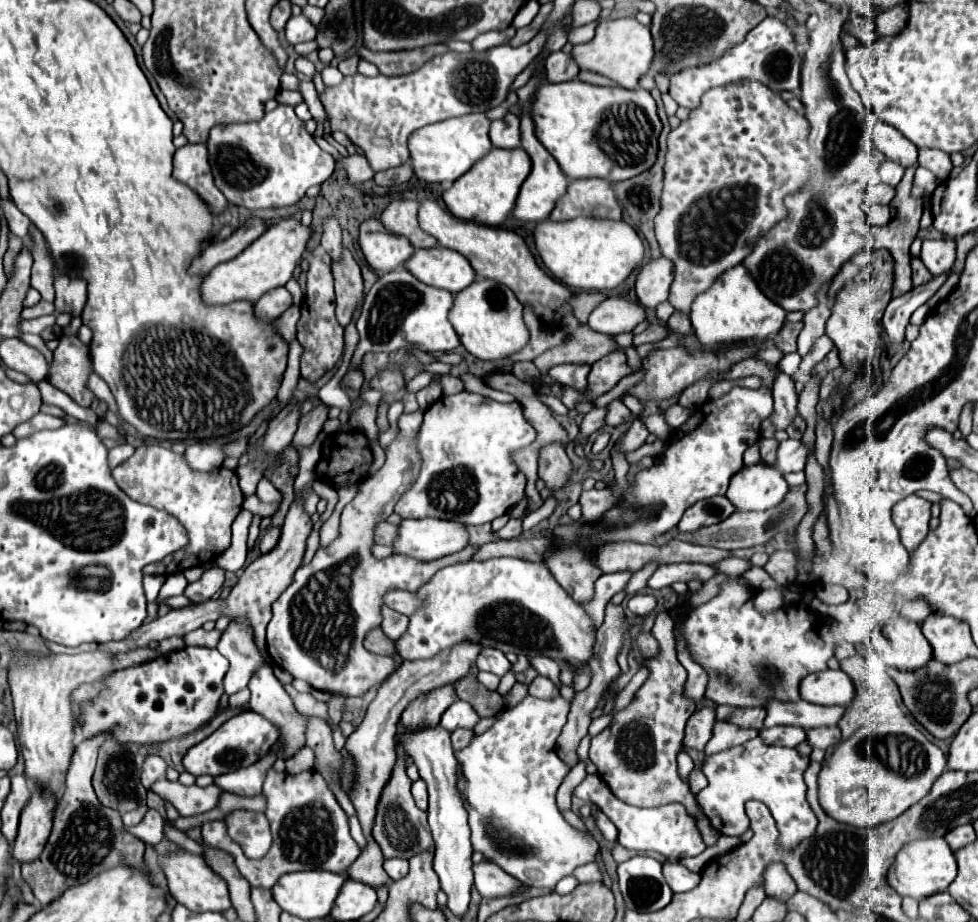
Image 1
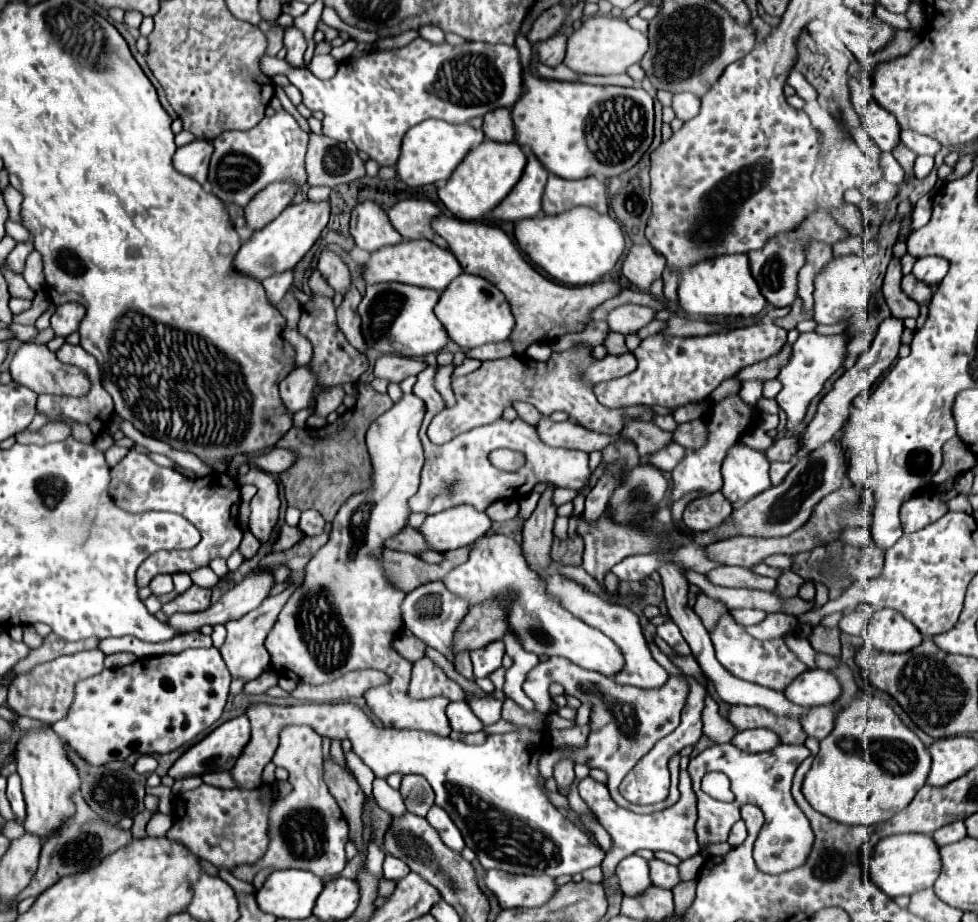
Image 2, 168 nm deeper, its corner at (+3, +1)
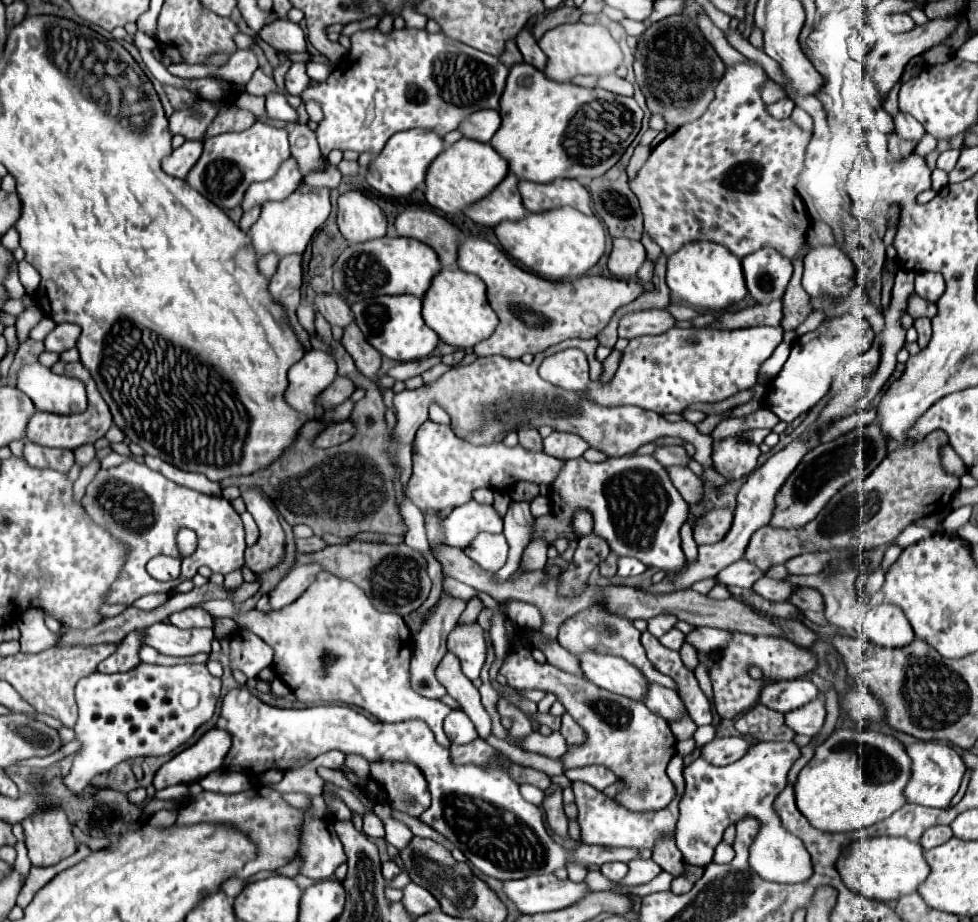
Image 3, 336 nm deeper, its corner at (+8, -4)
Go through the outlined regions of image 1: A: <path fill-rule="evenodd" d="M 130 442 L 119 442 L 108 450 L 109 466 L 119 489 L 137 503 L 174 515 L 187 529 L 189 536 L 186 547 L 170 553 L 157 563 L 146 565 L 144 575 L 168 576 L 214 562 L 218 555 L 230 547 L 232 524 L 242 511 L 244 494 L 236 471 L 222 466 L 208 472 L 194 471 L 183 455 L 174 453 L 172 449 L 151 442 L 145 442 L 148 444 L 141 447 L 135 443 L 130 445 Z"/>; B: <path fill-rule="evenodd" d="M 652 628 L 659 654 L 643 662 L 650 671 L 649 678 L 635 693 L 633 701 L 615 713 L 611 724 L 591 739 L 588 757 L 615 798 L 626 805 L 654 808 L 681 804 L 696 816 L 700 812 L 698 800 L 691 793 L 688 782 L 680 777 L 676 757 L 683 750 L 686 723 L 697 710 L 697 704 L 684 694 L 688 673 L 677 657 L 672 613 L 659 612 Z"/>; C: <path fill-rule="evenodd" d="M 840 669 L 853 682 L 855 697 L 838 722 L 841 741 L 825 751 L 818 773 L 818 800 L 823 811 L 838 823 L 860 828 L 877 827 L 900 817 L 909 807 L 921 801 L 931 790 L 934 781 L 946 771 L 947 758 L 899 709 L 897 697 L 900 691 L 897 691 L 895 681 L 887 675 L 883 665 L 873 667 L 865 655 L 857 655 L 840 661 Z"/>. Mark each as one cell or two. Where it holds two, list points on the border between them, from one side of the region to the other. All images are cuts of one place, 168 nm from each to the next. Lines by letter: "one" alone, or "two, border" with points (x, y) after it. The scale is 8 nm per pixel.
A: two, border (136, 445), (133, 453), (112, 469)
B: one
C: one

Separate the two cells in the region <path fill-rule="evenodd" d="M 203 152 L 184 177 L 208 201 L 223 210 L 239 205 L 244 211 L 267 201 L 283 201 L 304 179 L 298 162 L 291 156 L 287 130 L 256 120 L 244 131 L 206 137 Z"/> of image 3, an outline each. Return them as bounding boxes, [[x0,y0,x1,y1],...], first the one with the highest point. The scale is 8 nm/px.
[[184,120,291,211],[240,156,303,211]]

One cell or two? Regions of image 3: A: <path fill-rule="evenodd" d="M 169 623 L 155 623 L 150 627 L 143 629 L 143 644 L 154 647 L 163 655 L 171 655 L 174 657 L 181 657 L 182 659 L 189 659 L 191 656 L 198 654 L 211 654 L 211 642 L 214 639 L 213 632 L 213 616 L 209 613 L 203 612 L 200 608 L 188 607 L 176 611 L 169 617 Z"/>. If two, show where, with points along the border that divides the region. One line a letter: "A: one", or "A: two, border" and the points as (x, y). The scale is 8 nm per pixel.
A: two, border (171, 624), (181, 628), (211, 628)

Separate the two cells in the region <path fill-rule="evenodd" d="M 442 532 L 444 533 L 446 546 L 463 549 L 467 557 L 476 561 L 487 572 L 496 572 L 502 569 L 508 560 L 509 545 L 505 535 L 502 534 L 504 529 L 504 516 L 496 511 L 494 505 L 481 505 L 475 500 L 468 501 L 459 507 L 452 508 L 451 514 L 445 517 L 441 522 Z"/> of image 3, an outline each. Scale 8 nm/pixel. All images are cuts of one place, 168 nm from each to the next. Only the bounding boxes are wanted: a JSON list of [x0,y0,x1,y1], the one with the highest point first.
[[441,500,504,549],[463,532,509,572]]

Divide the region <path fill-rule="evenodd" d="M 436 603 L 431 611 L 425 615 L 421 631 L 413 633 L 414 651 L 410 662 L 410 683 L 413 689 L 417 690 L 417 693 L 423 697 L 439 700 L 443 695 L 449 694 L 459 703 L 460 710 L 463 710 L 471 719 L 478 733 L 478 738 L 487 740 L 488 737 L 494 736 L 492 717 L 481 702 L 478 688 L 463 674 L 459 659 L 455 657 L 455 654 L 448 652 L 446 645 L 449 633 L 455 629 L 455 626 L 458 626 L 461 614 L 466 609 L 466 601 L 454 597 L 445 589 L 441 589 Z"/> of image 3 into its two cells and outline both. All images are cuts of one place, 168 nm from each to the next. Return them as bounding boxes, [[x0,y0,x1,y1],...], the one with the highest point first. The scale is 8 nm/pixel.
[[410,589,466,700],[435,653,494,740]]

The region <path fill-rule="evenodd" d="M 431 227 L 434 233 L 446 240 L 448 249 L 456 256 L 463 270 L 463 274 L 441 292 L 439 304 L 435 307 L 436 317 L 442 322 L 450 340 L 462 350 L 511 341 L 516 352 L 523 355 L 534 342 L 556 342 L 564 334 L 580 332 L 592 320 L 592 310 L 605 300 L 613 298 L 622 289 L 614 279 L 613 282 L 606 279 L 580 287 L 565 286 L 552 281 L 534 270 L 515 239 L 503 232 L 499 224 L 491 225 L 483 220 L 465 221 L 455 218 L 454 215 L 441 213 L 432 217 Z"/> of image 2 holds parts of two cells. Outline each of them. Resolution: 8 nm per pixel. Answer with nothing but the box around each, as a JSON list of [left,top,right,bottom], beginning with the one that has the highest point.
[[431,213,622,355],[435,272,515,350]]

